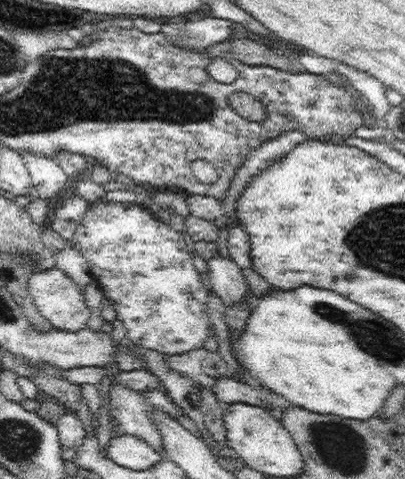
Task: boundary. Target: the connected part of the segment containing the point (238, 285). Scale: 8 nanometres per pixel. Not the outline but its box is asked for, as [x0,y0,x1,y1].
[207,255,249,307]

